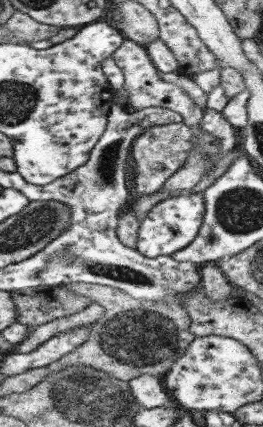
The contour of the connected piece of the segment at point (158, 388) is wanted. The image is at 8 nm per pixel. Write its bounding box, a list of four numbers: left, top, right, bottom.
[129,374,173,408]

